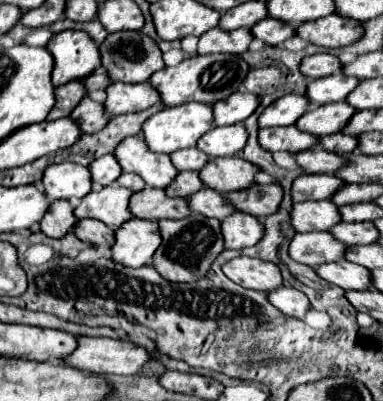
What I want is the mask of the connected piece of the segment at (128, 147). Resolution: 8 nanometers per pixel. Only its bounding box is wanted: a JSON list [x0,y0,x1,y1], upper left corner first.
[114,137,180,189]

